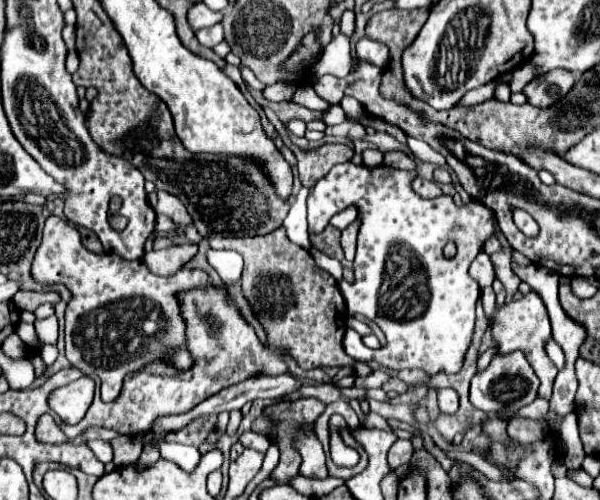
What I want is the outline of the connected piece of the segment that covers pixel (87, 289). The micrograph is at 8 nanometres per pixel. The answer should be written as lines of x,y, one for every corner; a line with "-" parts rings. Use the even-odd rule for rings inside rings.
49,216
45,220
45,228
43,228
43,242
37,248
33,264
31,264
31,278
39,284
43,284
43,278
49,284
61,282
71,290
73,298
67,304
65,311
66,358
71,362
71,366
75,366
83,374
87,374
87,376
95,374
101,380
101,398
105,402
113,402
119,396
127,374
135,374
153,362
169,362
177,370
193,368
195,362
193,362
191,352
187,350
185,320
181,316
179,292
187,292
187,290
195,290
195,288
199,288
199,290
209,288
211,278
205,270
181,268
173,276
163,276
163,278
155,276
149,272
149,268
141,260
127,262
115,254
89,252
83,246
81,236
73,224
57,218
57,216
-
145,320
153,320
157,324
155,334
149,334
143,330

